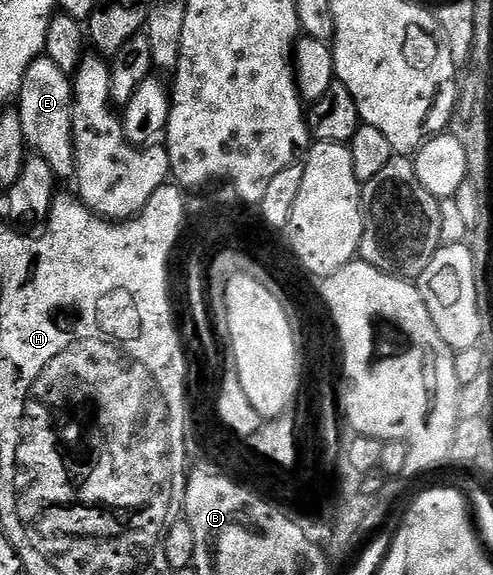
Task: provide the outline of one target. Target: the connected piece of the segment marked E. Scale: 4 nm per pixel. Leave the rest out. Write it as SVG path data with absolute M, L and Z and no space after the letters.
M46 56L36 57L23 76L22 87L16 100L16 108L22 124L23 137L29 148L48 163L59 180L71 180L75 176L76 161L73 158L73 95L72 79Z

